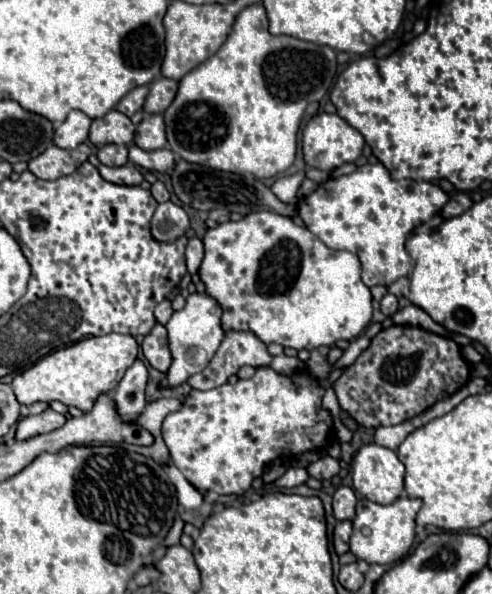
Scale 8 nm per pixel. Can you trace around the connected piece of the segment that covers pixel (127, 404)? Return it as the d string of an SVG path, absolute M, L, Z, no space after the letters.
M136 360L124 374L124 378L120 380L116 392L114 392L114 404L116 410L120 414L122 420L132 422L146 406L146 398L144 398L144 390L146 390L146 366Z

